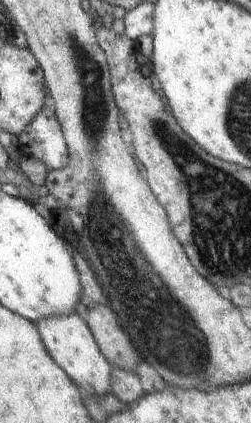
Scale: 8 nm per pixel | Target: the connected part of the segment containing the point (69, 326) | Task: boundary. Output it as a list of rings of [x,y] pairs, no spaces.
[[[76,312],[69,315],[60,315],[41,320],[36,323],[39,333],[43,337],[44,346],[51,353],[57,365],[79,386],[88,396],[104,396],[111,392],[111,376],[113,366],[100,352],[92,331],[86,321]]]

